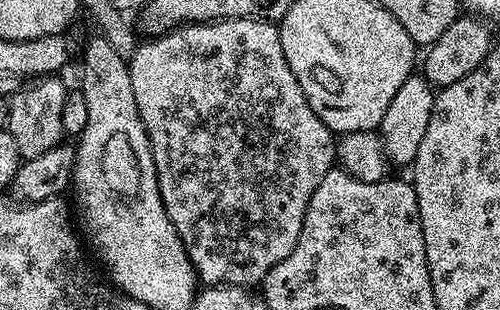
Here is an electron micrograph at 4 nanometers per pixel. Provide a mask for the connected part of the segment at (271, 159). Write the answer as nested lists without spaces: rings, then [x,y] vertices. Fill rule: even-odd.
[[[214,20],[212,24],[182,24],[171,32],[144,42],[138,43],[127,63],[131,87],[135,90],[135,106],[153,147],[159,194],[163,198],[167,218],[171,218],[181,241],[185,243],[185,252],[191,258],[202,285],[237,285],[243,288],[260,285],[265,275],[279,266],[279,262],[283,262],[283,258],[295,250],[295,242],[299,242],[311,194],[319,190],[319,182],[323,182],[337,160],[335,133],[321,121],[315,110],[311,110],[295,74],[291,74],[291,66],[283,54],[281,33],[276,23],[267,20]]]

